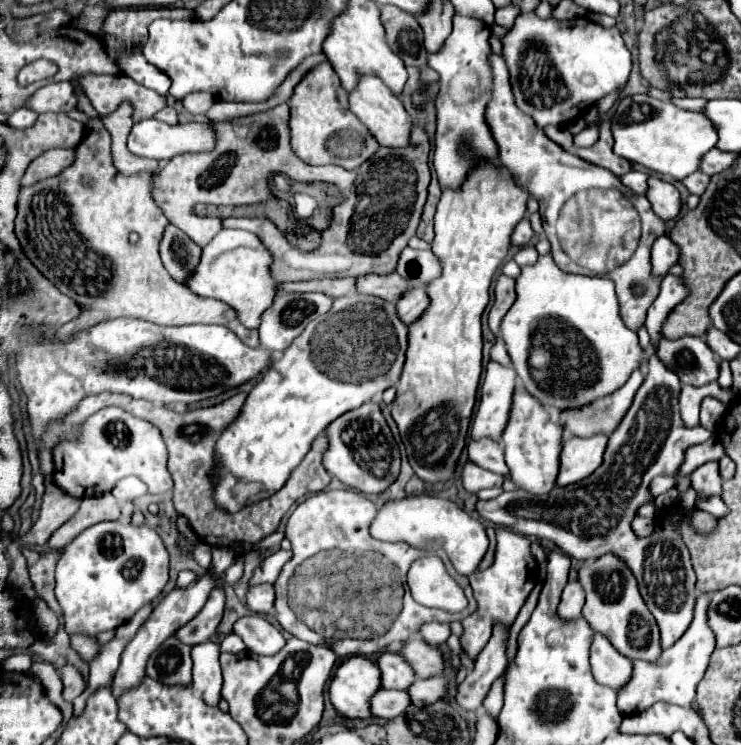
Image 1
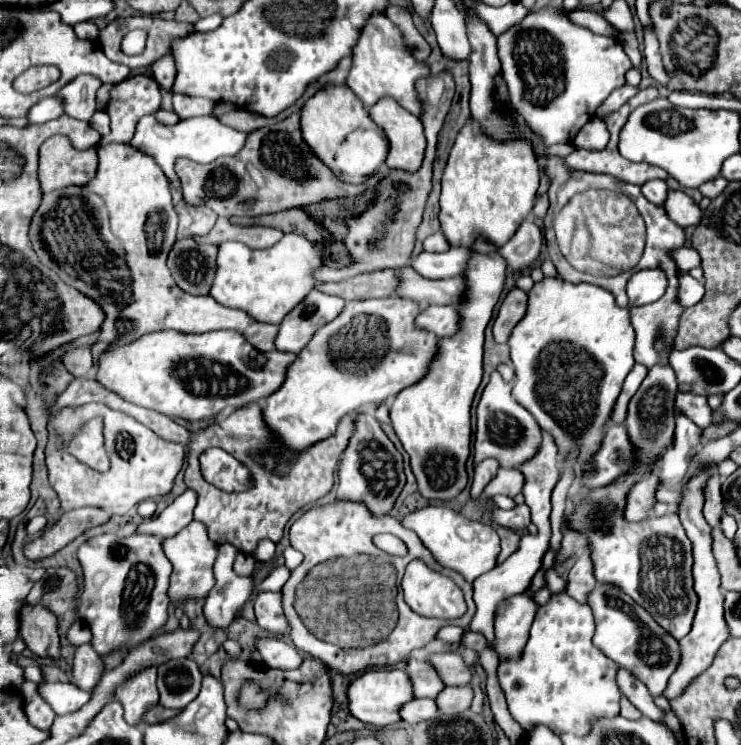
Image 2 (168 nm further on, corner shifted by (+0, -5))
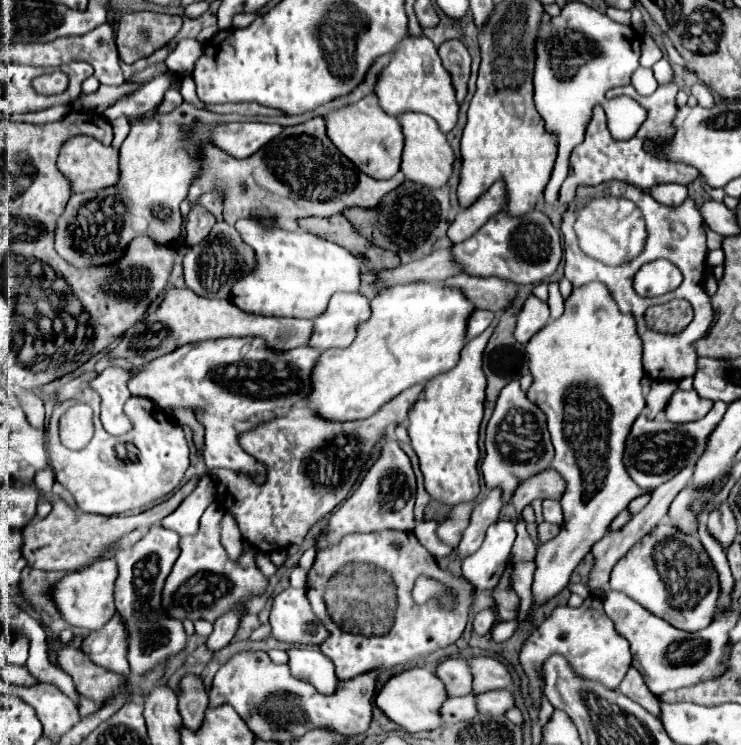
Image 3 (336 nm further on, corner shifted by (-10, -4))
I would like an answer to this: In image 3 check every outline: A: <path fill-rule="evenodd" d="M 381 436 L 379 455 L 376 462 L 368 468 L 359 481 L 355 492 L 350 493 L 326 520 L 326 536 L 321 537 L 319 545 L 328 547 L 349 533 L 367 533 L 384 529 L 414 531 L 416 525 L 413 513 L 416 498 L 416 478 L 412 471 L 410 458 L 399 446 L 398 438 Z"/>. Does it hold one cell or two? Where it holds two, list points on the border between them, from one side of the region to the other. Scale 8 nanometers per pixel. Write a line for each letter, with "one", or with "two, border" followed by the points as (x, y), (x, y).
A: one

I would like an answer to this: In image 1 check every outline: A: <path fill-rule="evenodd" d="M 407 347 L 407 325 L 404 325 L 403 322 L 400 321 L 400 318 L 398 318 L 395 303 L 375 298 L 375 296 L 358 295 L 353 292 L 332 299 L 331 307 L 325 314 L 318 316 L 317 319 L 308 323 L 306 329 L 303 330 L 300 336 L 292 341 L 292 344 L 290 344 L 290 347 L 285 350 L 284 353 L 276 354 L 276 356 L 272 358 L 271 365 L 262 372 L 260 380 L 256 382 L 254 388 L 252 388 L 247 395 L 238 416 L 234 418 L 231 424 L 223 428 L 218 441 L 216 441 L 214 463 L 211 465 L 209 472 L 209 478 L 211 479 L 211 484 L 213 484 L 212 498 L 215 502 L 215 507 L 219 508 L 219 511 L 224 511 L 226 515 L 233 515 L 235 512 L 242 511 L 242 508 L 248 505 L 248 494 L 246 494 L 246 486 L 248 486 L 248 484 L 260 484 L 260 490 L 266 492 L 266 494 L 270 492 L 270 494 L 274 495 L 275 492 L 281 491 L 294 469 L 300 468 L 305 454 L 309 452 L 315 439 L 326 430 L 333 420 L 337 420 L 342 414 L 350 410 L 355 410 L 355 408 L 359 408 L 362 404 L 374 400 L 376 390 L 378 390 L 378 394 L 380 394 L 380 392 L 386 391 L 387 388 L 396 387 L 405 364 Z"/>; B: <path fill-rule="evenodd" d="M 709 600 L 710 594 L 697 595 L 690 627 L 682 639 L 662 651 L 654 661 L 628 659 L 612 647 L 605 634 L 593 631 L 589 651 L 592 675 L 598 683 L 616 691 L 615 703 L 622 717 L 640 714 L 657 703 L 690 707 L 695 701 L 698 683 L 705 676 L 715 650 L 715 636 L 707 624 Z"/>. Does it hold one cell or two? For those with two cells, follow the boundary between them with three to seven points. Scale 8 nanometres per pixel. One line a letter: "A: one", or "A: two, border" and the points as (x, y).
A: one
B: two, border (631, 660), (632, 671), (630, 676), (617, 691)

